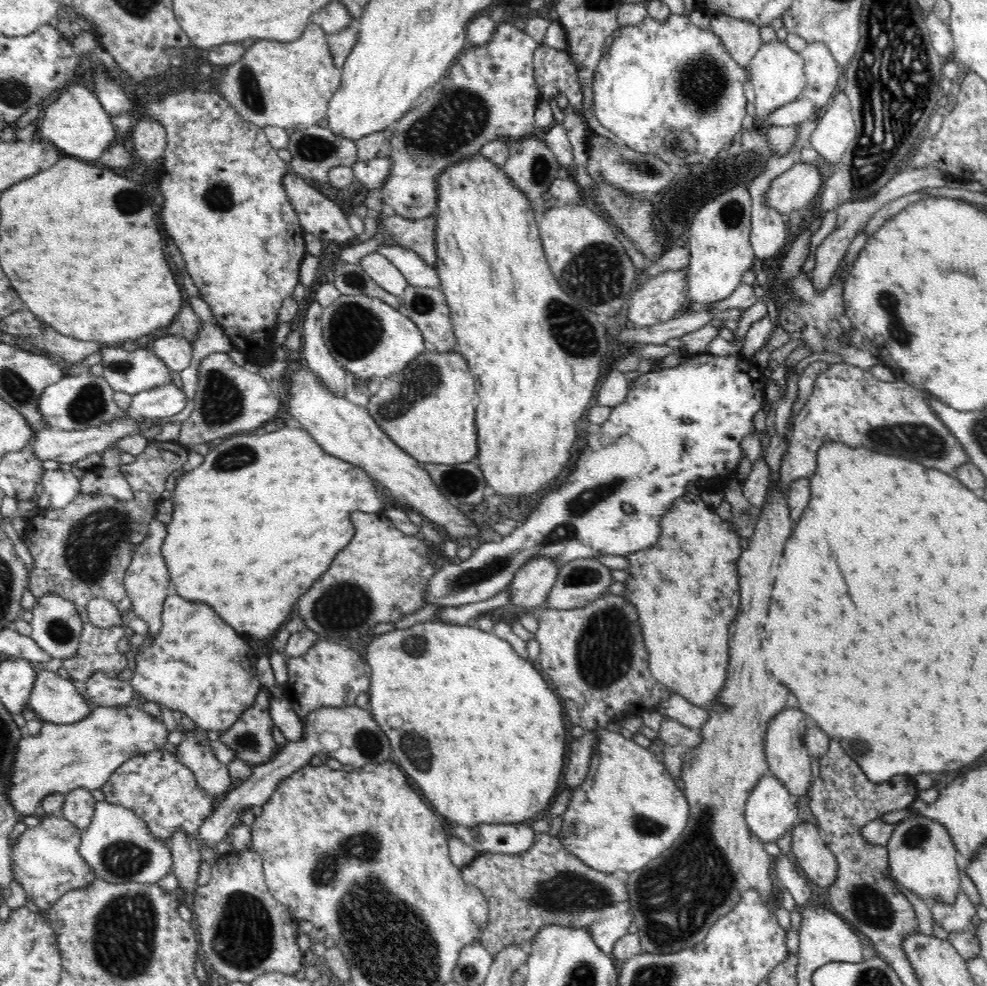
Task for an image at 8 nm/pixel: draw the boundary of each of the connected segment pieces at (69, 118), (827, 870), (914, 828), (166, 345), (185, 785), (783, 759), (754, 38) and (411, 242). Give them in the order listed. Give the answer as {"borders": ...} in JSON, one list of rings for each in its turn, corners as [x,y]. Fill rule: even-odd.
{"borders":[[[[73,81],[62,89],[55,99],[44,105],[39,135],[66,155],[91,163],[98,160],[100,154],[104,154],[114,142],[116,132],[110,118],[95,94],[86,89],[80,81]]],[[[800,822],[792,828],[793,861],[812,883],[830,887],[837,878],[838,860],[828,849],[822,832],[814,824]]],[[[915,814],[898,824],[888,842],[889,872],[898,885],[913,892],[925,901],[937,900],[942,904],[954,904],[961,890],[956,865],[957,849],[942,824],[921,814]]],[[[169,335],[152,342],[150,350],[166,362],[170,371],[181,373],[192,362],[192,346],[180,335]]],[[[156,750],[138,754],[118,766],[106,784],[102,784],[101,791],[105,800],[132,810],[150,829],[152,835],[164,844],[173,838],[175,832],[188,832],[197,837],[203,826],[215,810],[215,802],[219,797],[212,796],[197,784],[196,777],[188,767],[180,763],[174,754]]],[[[782,708],[770,720],[764,736],[764,755],[768,761],[768,770],[776,778],[780,779],[786,789],[795,797],[806,795],[811,788],[812,766],[810,765],[811,754],[804,745],[806,734],[807,715],[800,708]]],[[[721,12],[710,14],[710,19],[712,31],[722,39],[731,57],[742,68],[748,68],[750,60],[763,44],[760,27]]],[[[387,210],[380,216],[383,230],[389,234],[392,245],[408,248],[420,255],[426,264],[436,264],[436,221],[434,216],[410,220]]]]}

